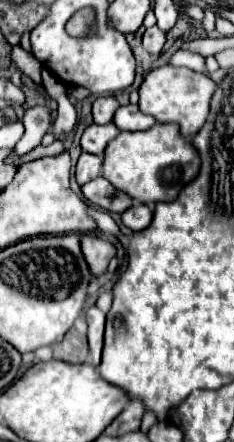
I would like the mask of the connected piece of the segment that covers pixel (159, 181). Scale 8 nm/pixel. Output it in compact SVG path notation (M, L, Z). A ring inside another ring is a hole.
M156 123L142 133L120 131L120 135L108 143L102 175L132 199L150 205L158 201L174 201L180 189L198 175L198 169L200 157L192 143L180 135L178 125Z

